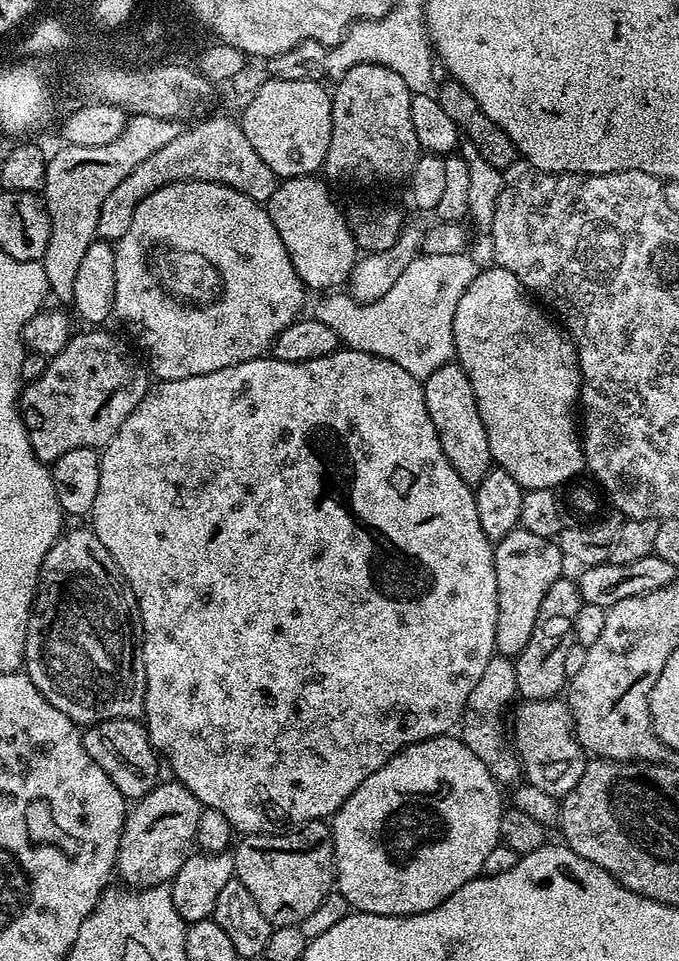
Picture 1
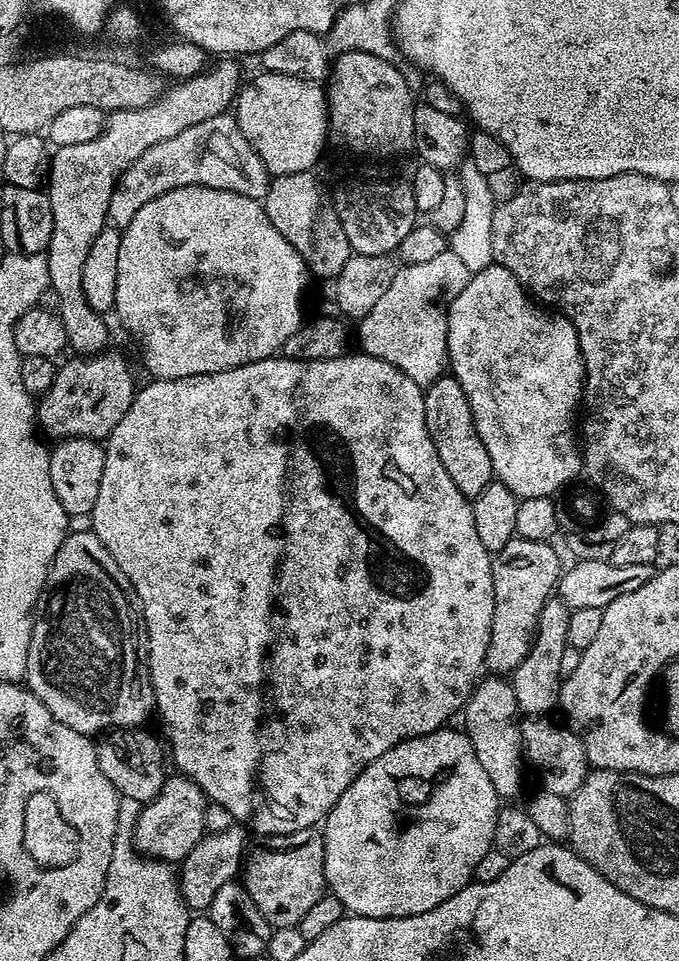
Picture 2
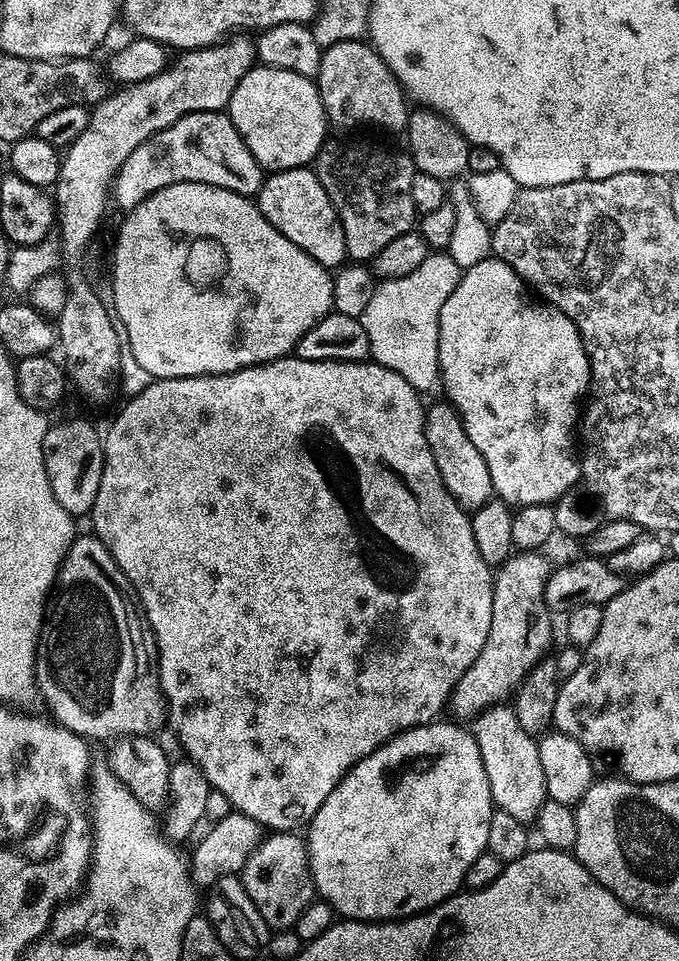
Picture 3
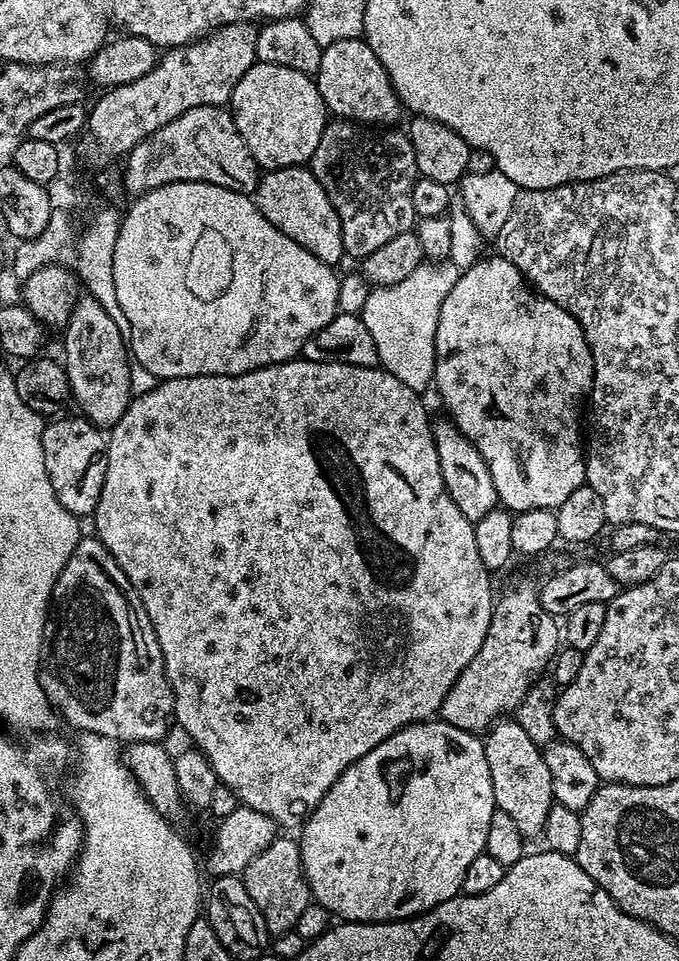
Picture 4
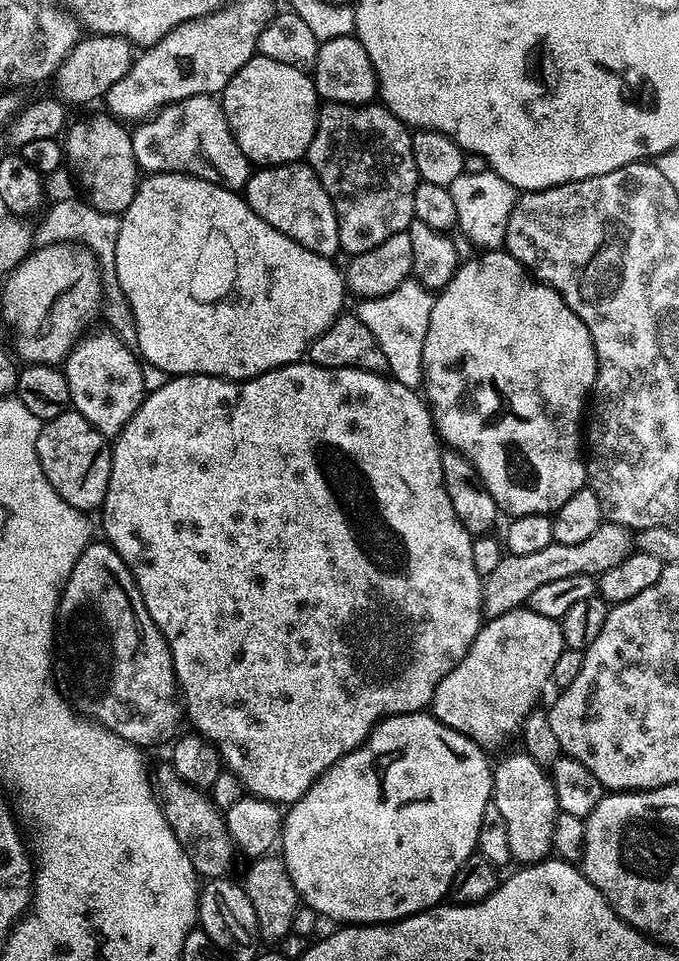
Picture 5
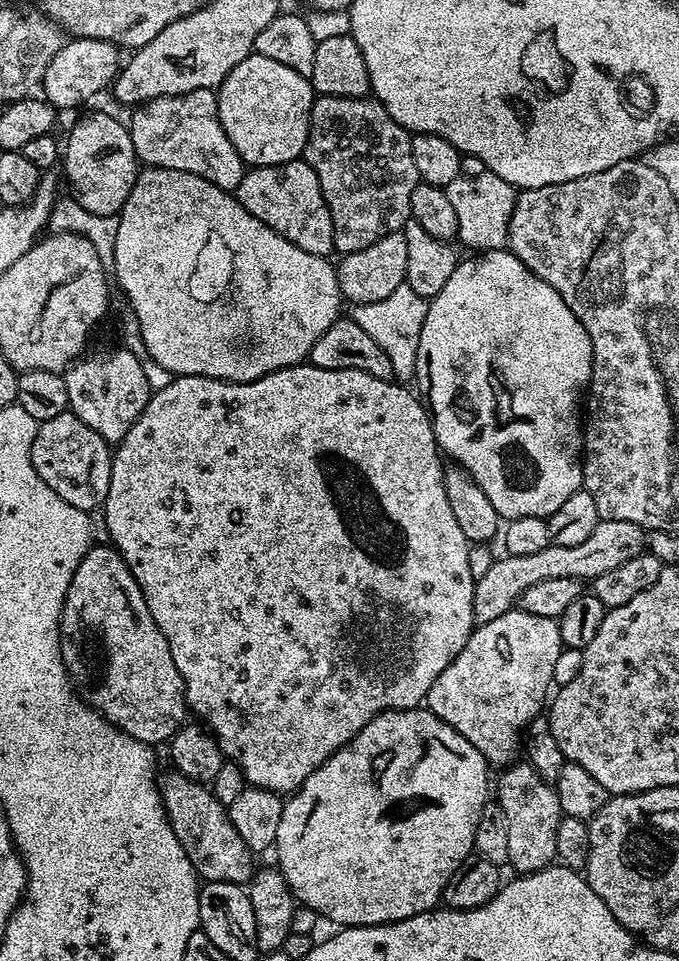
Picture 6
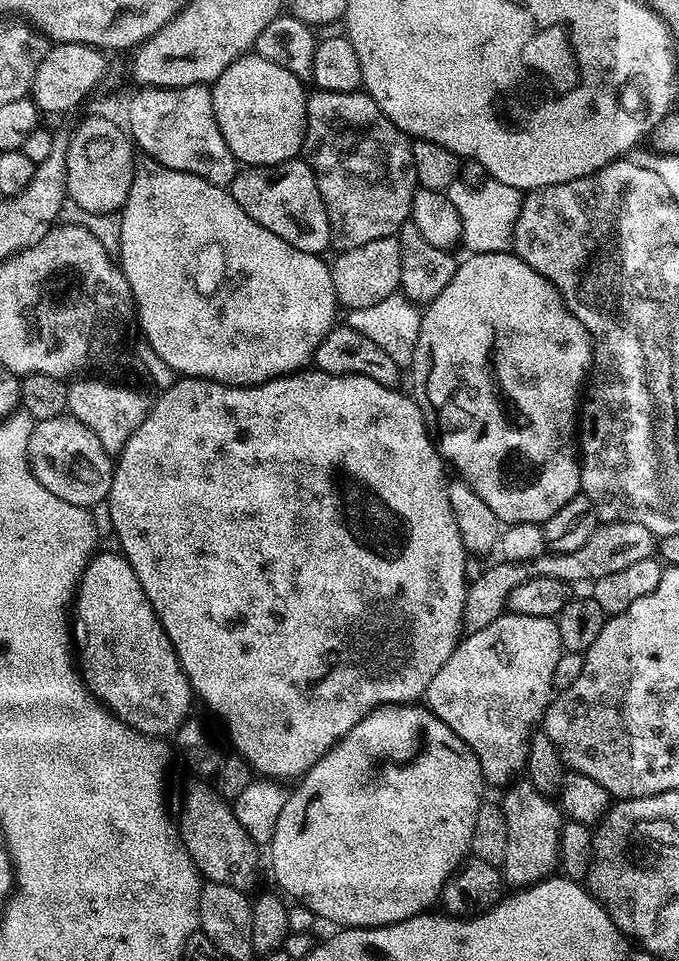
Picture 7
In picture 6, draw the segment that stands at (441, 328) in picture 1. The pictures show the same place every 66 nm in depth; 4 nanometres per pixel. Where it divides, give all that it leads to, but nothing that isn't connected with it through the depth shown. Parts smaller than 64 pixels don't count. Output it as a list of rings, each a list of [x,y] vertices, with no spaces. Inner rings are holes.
[[[403,284],[394,290],[382,302],[366,302],[365,304],[353,304],[350,308],[350,318],[382,346],[386,358],[390,358],[393,377],[400,382],[408,382],[418,372],[418,338],[422,338],[422,322],[426,322],[426,310],[428,300],[423,296],[414,294],[410,286]],[[409,379],[409,380],[408,380]]]

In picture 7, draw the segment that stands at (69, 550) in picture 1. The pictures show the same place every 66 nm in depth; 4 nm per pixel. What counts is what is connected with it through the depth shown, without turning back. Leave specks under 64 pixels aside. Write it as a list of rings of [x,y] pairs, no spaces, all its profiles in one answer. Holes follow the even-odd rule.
[[[97,551],[84,567],[74,593],[74,616],[80,619],[80,628],[84,631],[80,660],[78,656],[78,667],[84,682],[101,704],[113,713],[122,714],[125,722],[133,726],[144,726],[151,708],[164,708],[172,703],[184,704],[188,699],[193,699],[192,683],[178,662],[174,646],[150,606],[142,590],[142,582],[138,582],[134,570],[119,551]]]

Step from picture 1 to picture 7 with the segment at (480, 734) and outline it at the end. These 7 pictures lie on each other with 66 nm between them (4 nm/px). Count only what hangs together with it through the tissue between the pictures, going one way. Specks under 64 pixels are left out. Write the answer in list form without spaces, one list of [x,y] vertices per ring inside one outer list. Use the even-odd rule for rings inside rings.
[[[530,782],[520,783],[513,783],[502,799],[506,818],[506,858],[502,865],[502,880],[505,885],[513,884],[511,887],[516,890],[547,880],[557,871],[562,827],[561,809]]]

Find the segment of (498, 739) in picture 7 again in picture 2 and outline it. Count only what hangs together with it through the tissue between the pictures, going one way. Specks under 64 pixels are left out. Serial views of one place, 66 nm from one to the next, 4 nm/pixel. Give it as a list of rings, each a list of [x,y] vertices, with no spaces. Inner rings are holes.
[[[516,536],[492,556],[494,618],[490,626],[490,646],[484,659],[489,673],[511,674],[532,649],[542,606],[557,591],[562,575],[560,556],[552,547],[546,540],[530,542],[530,538]]]

